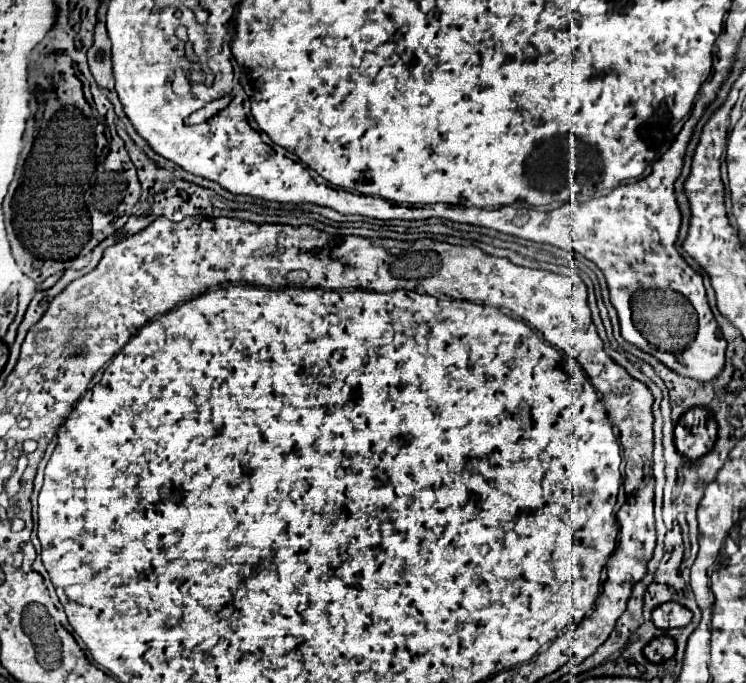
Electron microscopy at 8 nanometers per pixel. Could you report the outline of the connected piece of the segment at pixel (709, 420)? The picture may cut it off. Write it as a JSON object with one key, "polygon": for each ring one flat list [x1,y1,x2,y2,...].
{"polygon":[[706,408,688,410,676,424,676,448,678,452,696,462,708,454,716,442,716,422]]}

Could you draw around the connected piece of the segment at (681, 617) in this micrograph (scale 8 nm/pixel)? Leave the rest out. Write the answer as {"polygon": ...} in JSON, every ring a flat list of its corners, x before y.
{"polygon":[[666,602,652,612,652,622,656,624,656,628,662,628,662,630,688,626,690,620,692,620,692,612,680,606,678,602]]}

